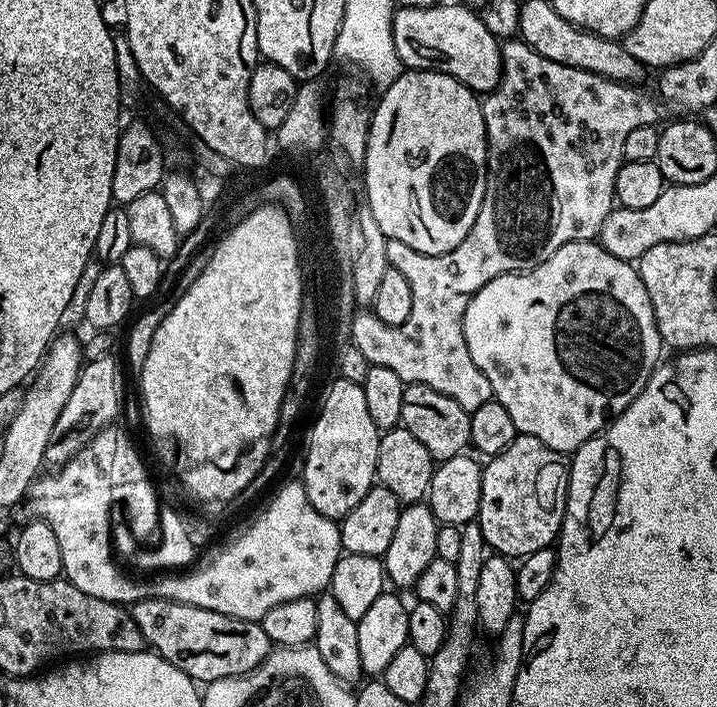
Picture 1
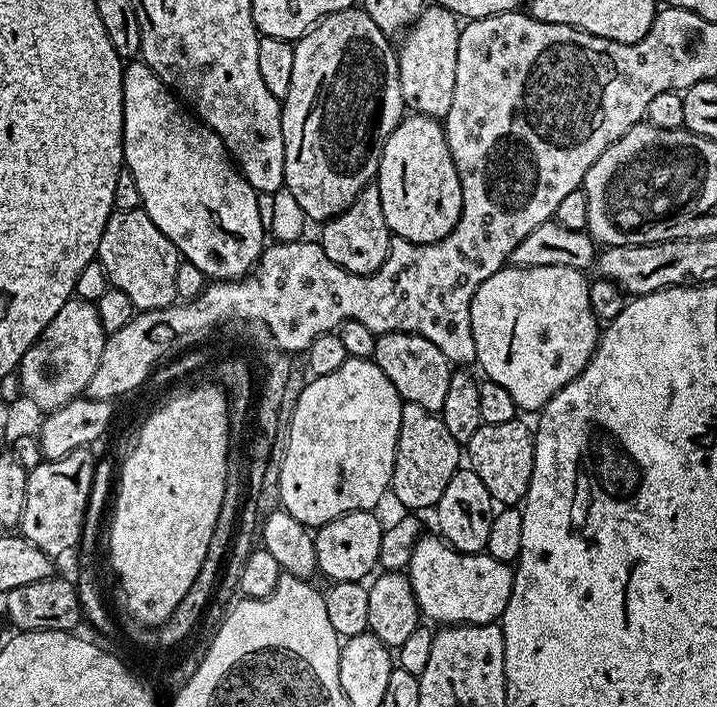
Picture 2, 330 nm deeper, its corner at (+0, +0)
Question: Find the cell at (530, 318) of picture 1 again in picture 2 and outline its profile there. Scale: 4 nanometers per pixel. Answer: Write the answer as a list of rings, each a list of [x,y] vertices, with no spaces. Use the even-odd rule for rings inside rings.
[[[505,266],[478,286],[470,302],[476,364],[487,379],[498,382],[510,393],[521,413],[536,414],[546,407],[550,398],[588,365],[600,341],[602,324],[590,306],[590,280],[584,276],[587,275],[581,269],[570,266]]]

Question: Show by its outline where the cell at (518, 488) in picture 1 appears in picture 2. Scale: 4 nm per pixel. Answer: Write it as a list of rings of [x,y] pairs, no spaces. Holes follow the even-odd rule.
[[[517,418],[510,422],[483,423],[466,445],[467,467],[471,468],[474,474],[478,474],[478,478],[482,478],[482,483],[486,485],[486,490],[490,490],[493,501],[500,506],[519,505],[530,486],[530,474],[534,470],[534,432],[529,425],[527,428],[522,420]]]

